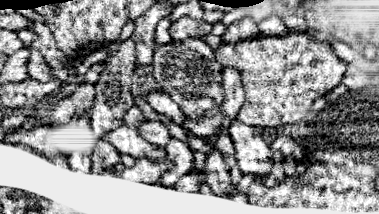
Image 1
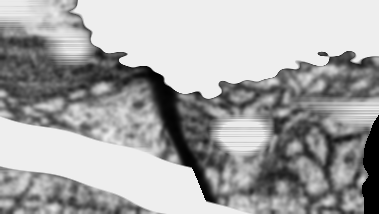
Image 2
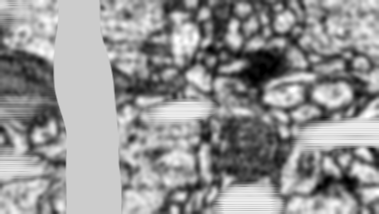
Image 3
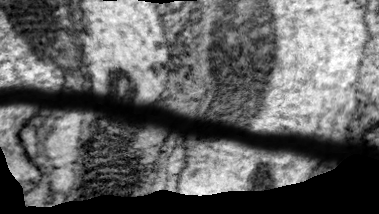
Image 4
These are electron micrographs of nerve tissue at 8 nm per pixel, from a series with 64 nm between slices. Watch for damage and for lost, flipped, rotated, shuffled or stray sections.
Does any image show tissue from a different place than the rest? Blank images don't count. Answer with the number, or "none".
4

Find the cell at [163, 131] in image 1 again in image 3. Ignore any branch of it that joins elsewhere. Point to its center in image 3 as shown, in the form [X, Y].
[286, 97]

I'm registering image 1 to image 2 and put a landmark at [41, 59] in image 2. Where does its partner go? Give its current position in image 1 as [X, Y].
[358, 138]

